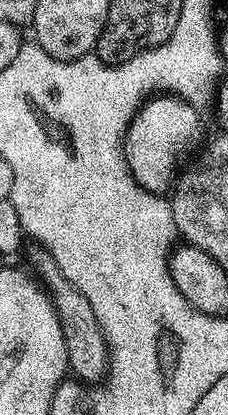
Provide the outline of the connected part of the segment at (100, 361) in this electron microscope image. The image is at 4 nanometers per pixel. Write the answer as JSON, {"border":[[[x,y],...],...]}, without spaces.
{"border":[[[43,252],[37,254],[36,268],[40,272],[40,274],[38,273],[39,279],[51,294],[58,312],[58,320],[62,324],[62,336],[66,340],[69,371],[81,383],[103,383],[110,371],[108,341],[104,335],[102,324],[98,324],[98,316],[94,316],[94,308],[90,308],[90,300],[86,300],[86,296],[82,296],[82,292],[78,292],[78,288],[74,288],[74,284],[70,284],[70,280],[62,276],[58,264],[54,264],[54,260],[48,254]]]}

